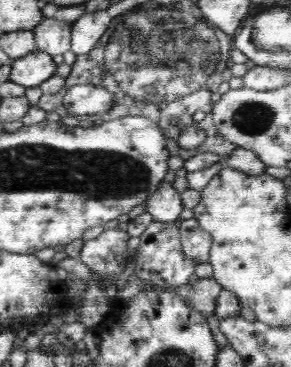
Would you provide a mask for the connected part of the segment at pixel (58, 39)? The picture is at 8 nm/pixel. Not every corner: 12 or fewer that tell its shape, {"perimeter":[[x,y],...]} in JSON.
{"perimeter":[[44,18],[34,29],[37,51],[56,57],[72,47],[72,26]]}

